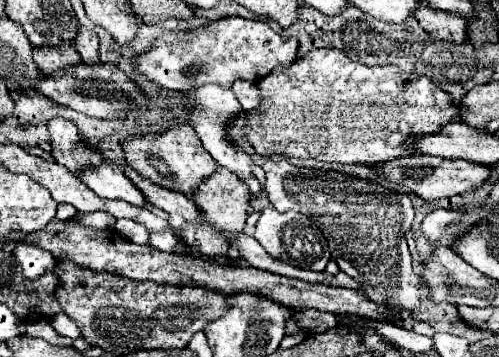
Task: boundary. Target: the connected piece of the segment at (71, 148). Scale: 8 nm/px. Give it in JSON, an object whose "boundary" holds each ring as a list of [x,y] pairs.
{"boundary":[[[62,117],[48,121],[48,131],[52,135],[52,155],[56,163],[64,165],[70,173],[78,173],[88,165],[100,165],[102,155],[80,141],[78,127]]]}

